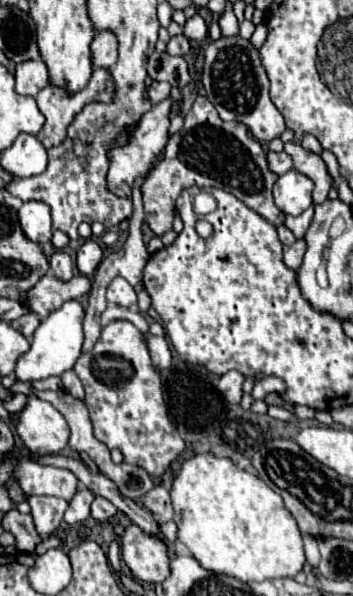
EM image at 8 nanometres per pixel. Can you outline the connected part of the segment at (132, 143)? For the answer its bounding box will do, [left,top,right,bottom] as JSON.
[107,98,171,196]

